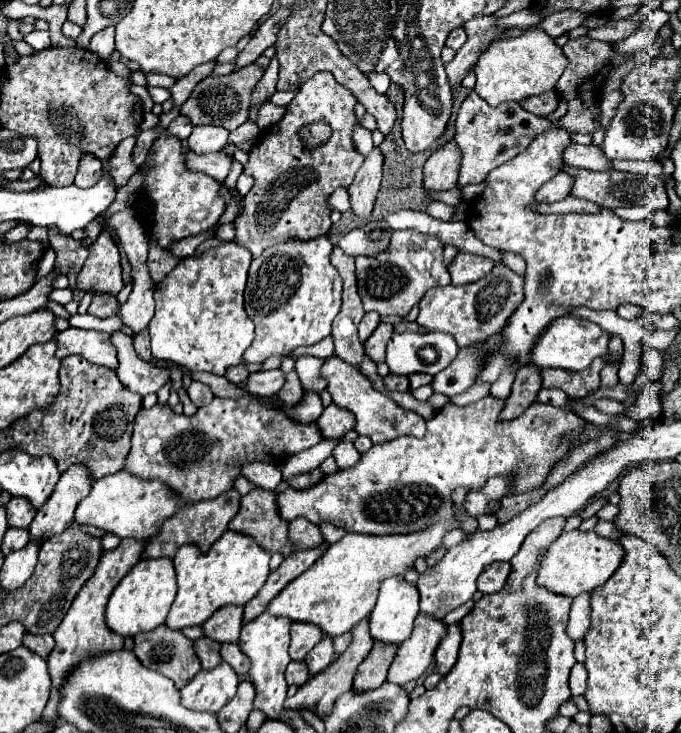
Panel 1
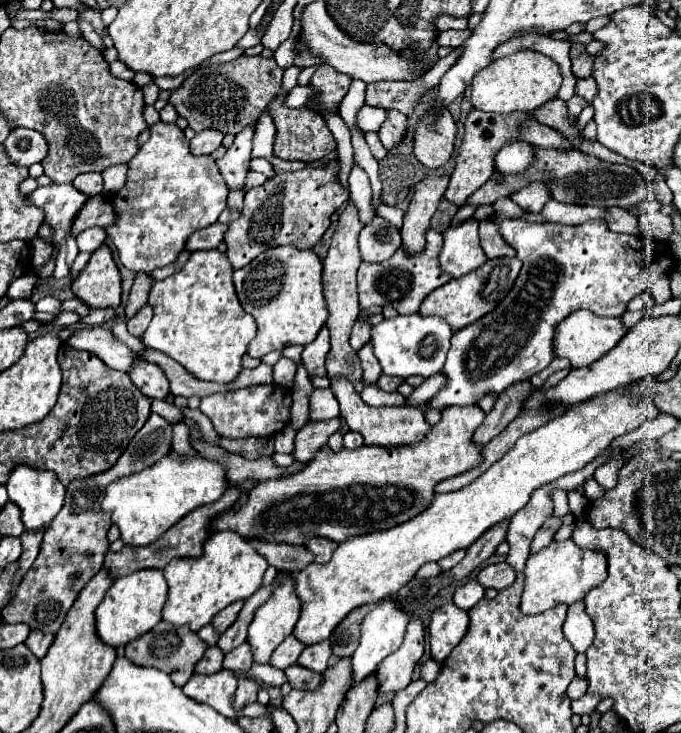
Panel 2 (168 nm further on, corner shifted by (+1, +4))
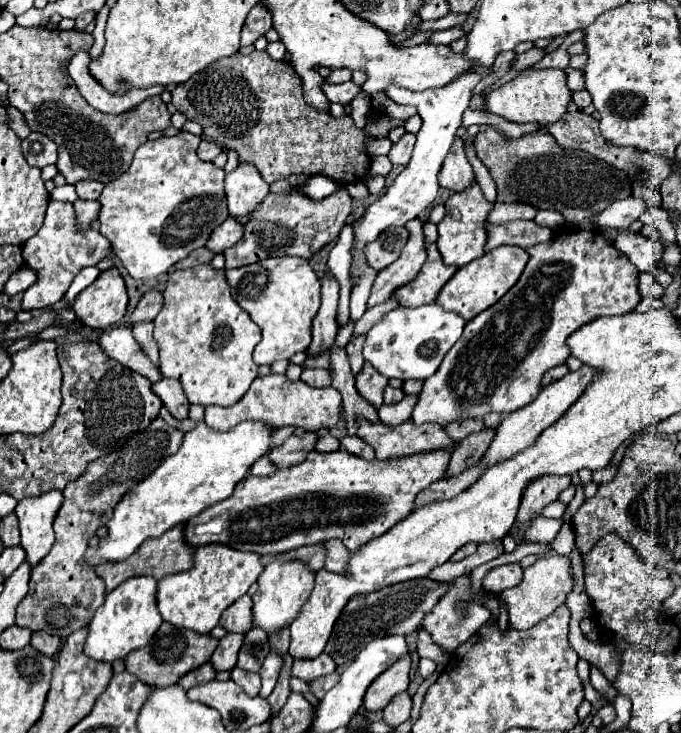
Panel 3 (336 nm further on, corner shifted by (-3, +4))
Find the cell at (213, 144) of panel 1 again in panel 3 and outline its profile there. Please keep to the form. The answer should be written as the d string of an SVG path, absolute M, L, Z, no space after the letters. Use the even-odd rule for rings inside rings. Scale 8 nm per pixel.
M201 140L199 148L197 148L197 156L199 156L201 160L209 160L209 162L211 162L219 152L221 152L221 148L219 148L215 142L207 142L207 140Z

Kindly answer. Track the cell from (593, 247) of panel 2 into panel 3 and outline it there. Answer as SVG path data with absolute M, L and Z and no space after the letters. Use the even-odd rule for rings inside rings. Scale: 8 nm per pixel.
M575 228L563 230L557 232L549 242L527 248L527 252L531 258L515 288L511 288L511 292L507 292L507 296L503 296L503 300L499 300L495 308L487 308L487 312L481 312L479 316L475 316L475 320L469 320L465 324L459 344L455 344L455 348L447 352L447 360L443 360L439 372L425 380L411 416L417 426L427 422L445 426L471 418L481 420L489 412L509 414L527 406L537 398L541 390L543 374L559 364L565 364L569 356L567 338L577 328L601 316L627 314L641 300L637 288L639 270L629 262L627 256L621 256L615 246L599 232L585 232Z

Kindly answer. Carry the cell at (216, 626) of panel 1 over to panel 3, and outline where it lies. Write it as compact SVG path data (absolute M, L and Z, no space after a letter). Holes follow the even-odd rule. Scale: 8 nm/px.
M241 596L235 604L231 604L231 608L227 608L227 612L223 612L221 616L221 626L227 630L227 632L239 632L239 634L245 634L247 630L253 628L253 602L251 602L251 596Z

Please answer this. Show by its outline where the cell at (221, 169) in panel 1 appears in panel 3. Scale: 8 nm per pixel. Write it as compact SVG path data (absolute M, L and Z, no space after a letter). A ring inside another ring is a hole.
M239 164L231 174L225 176L225 194L229 214L233 218L247 216L267 198L269 184L259 176L253 164Z

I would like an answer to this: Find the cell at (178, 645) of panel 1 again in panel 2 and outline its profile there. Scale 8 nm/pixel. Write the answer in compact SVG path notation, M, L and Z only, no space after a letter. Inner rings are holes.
M159 622L147 634L131 640L125 646L125 656L137 666L151 666L151 668L167 672L171 680L175 682L175 686L183 686L193 676L193 668L205 650L207 650L207 644L187 626L173 626L169 622Z

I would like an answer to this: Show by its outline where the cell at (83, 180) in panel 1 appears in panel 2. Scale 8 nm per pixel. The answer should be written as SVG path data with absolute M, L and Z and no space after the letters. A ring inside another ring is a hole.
M89 172L89 174L81 174L73 180L73 186L81 192L87 192L89 196L95 196L101 192L103 188L103 178L99 172Z

